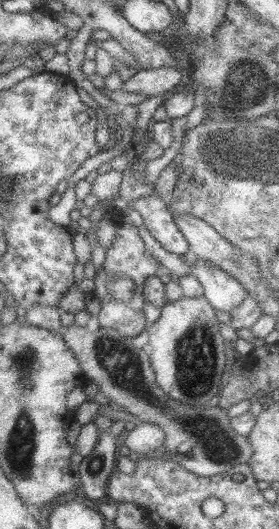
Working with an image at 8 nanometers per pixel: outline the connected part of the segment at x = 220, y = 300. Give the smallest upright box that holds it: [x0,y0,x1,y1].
[190,259,248,312]

